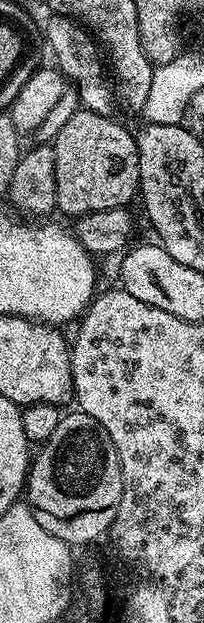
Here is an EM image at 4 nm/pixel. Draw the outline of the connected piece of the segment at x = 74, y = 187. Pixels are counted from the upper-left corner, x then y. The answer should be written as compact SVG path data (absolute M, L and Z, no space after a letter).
M79 109L51 143L54 152L56 210L79 216L127 207L140 189L138 148L133 131L128 131L108 114Z

